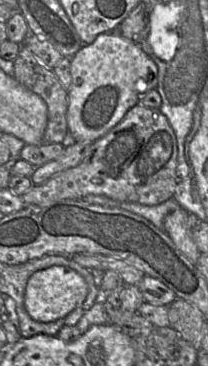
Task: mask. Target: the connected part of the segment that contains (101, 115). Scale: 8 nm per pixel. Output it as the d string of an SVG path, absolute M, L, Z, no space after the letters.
M118 29L113 32L104 32L99 34L95 40L90 43L83 45L80 50L78 50L75 55L71 57L70 60L70 75L71 75L71 85L67 90L68 95L68 107L66 112L66 121L68 132L76 141L95 141L96 139L105 135L112 127L114 127L126 114L126 112L136 105L139 101L138 93L134 90L134 85L138 78L142 78L147 81L153 82L155 77L157 77L157 66L152 61L152 59L143 51L143 49L132 42L129 39L124 38L119 34Z

